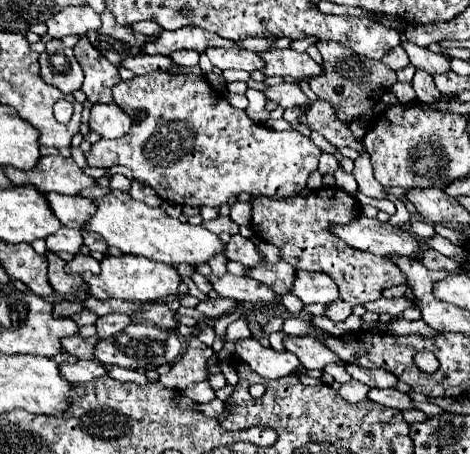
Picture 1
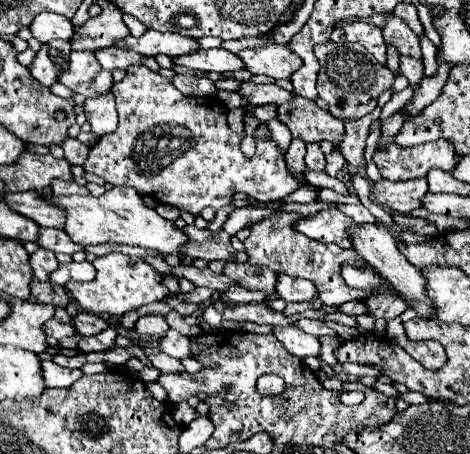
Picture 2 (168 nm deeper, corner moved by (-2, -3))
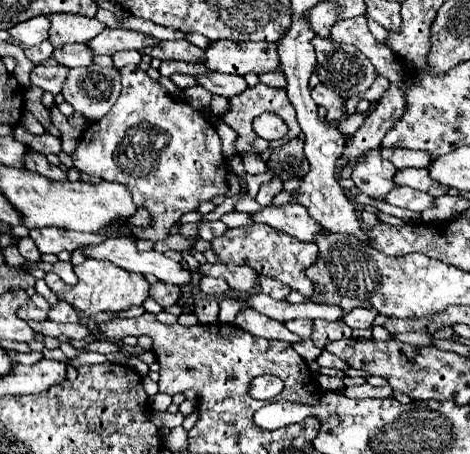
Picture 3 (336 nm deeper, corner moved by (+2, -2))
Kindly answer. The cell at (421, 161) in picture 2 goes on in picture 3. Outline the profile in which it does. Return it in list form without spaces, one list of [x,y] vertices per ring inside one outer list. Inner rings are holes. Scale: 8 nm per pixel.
[[[382,147],[382,159],[388,159],[390,163],[394,163],[396,169],[430,167],[432,163],[426,151],[412,151],[412,149],[400,149],[400,147]]]

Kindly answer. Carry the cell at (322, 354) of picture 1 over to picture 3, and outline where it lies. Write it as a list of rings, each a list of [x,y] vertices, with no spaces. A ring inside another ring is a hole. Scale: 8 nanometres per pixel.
[[[242,309],[238,311],[236,315],[236,321],[234,321],[236,327],[252,333],[252,335],[258,335],[258,337],[264,337],[264,339],[280,339],[280,341],[288,341],[288,343],[296,343],[300,341],[298,335],[294,335],[292,331],[288,331],[284,327],[284,323],[280,321],[274,321],[254,309]]]

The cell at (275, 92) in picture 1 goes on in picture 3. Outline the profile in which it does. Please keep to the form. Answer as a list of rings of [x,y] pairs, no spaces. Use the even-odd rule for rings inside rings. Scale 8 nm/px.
[[[206,73],[206,75],[198,75],[196,77],[198,85],[202,85],[204,89],[208,89],[210,93],[222,95],[222,97],[232,97],[242,93],[248,85],[244,81],[244,77],[240,75],[224,75],[224,73]]]

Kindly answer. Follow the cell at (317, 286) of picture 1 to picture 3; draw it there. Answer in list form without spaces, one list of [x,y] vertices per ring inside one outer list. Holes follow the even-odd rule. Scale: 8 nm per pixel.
[[[258,277],[258,289],[266,295],[270,295],[272,299],[286,299],[286,295],[290,293],[290,287],[276,281],[276,279],[268,279],[268,277]]]

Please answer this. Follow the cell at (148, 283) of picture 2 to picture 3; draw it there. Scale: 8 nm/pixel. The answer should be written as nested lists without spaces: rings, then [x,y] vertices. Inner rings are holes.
[[[86,259],[84,263],[74,267],[74,273],[78,277],[76,285],[66,285],[60,277],[56,277],[52,271],[46,273],[44,281],[46,285],[58,295],[58,299],[70,303],[74,309],[82,313],[100,313],[100,311],[124,311],[132,305],[142,305],[148,299],[148,281],[140,273],[128,273],[110,261],[96,261],[96,259]]]

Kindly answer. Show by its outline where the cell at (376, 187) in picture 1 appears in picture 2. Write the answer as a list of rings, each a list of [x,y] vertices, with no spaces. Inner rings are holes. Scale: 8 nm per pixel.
[[[376,107],[372,114],[364,116],[362,120],[356,122],[346,122],[346,136],[340,142],[340,152],[346,158],[348,164],[356,166],[356,168],[366,168],[366,158],[364,158],[364,148],[366,148],[366,138],[368,138],[368,128],[374,120],[378,120],[381,115],[382,108]]]

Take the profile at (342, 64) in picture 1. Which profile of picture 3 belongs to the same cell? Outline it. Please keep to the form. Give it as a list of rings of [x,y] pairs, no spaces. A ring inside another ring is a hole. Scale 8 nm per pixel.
[[[314,37],[312,47],[318,59],[318,77],[326,87],[332,87],[340,95],[350,93],[350,97],[354,97],[372,85],[374,67],[356,47],[322,37]]]

